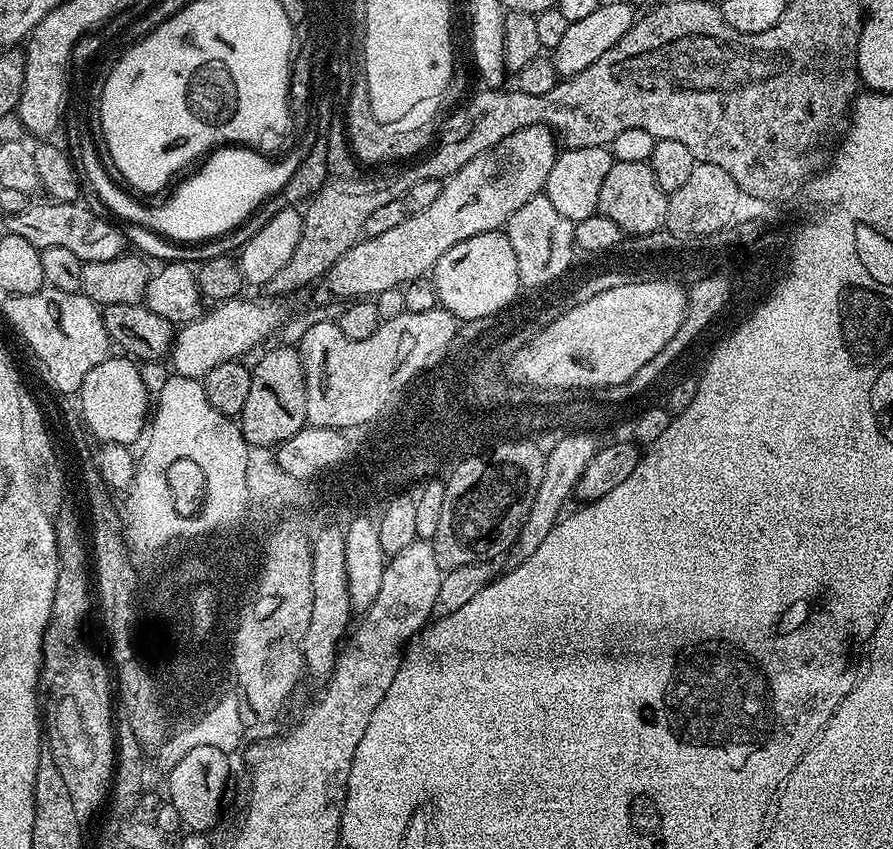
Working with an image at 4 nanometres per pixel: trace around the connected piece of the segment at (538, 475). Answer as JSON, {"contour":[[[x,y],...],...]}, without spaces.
{"contour":[[[509,438],[503,442],[497,443],[487,454],[473,454],[467,459],[461,459],[458,466],[452,472],[452,477],[447,477],[444,489],[446,490],[446,498],[442,502],[442,519],[438,522],[438,534],[434,534],[434,538],[430,542],[434,550],[434,558],[437,559],[438,566],[444,572],[449,572],[460,566],[470,566],[474,562],[486,562],[487,560],[495,561],[496,556],[500,556],[509,551],[512,543],[518,538],[520,527],[524,525],[525,518],[530,514],[530,506],[534,502],[534,494],[538,494],[538,486],[542,486],[542,474],[544,473],[544,457],[545,449],[539,448],[536,444],[531,444],[528,438]]]}

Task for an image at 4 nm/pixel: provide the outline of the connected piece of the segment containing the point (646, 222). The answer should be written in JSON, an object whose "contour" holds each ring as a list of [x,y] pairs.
{"contour":[[[613,162],[610,174],[602,181],[602,194],[598,194],[598,212],[618,225],[621,233],[646,238],[665,227],[668,198],[669,193],[658,186],[658,178],[654,178],[654,170],[648,163]]]}

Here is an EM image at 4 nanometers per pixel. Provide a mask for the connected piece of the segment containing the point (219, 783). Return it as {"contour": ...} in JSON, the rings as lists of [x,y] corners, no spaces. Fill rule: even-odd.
{"contour":[[[196,746],[187,749],[183,754],[185,754],[182,758],[181,756],[176,760],[175,768],[171,771],[170,776],[170,796],[168,800],[173,804],[174,808],[180,815],[182,825],[185,829],[193,832],[201,832],[207,833],[210,831],[209,829],[219,820],[220,818],[220,810],[222,808],[222,800],[224,798],[224,790],[226,788],[226,784],[228,782],[228,776],[230,774],[230,762],[229,755],[222,750],[218,750],[216,746]]]}

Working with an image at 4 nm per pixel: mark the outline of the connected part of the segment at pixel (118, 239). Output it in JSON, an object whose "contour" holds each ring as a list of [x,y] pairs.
{"contour":[[[45,199],[45,204],[30,202],[26,210],[18,210],[18,214],[8,216],[6,226],[8,232],[18,234],[18,238],[26,238],[30,246],[49,248],[62,246],[66,250],[78,254],[85,264],[90,262],[110,262],[110,258],[125,255],[126,241],[119,223],[111,224],[107,215],[90,210],[87,203],[70,200]]]}

